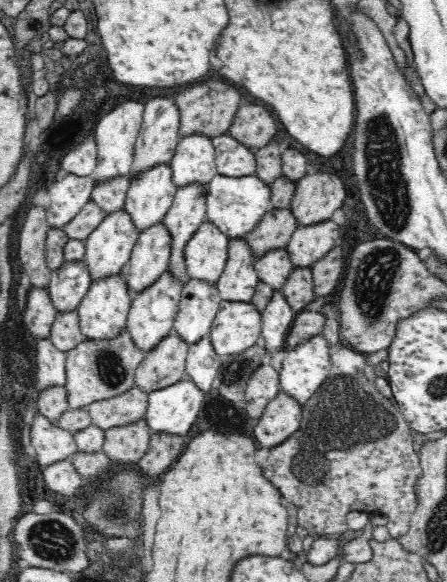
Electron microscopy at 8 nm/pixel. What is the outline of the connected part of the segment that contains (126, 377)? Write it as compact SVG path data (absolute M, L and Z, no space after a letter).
M126 328L114 340L86 340L66 352L66 382L69 408L83 408L94 400L118 396L135 385L135 371L144 353L135 346Z

